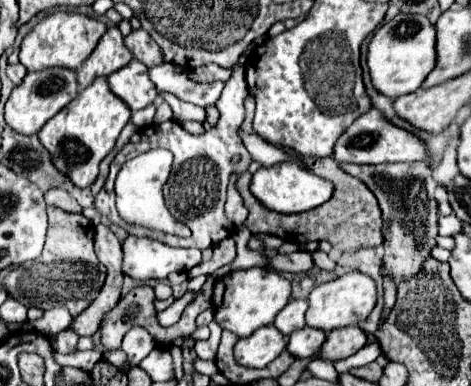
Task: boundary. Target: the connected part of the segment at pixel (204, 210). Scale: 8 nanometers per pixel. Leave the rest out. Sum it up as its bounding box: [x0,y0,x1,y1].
[144,66,252,248]

